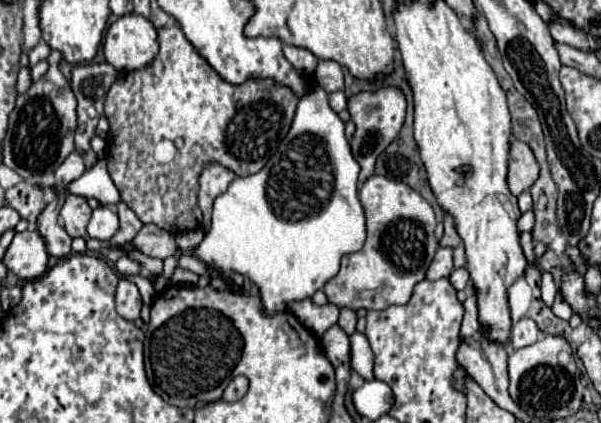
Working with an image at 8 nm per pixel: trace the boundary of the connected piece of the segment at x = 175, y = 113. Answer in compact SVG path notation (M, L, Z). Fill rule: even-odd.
M158 29L160 53L156 61L148 69L120 73L116 83L110 87L106 95L104 115L110 121L110 141L108 141L108 173L120 191L122 201L138 215L142 223L154 223L156 227L176 235L184 231L198 229L202 223L202 213L196 201L196 193L200 189L198 179L208 165L208 161L216 161L226 169L234 171L238 177L246 177L258 173L268 157L276 151L278 143L290 129L294 119L294 111L298 105L298 97L288 87L278 87L270 79L246 81L244 85L226 83L190 45L184 37L182 29ZM162 139L174 141L178 155L174 161L160 165L152 151L154 145Z

